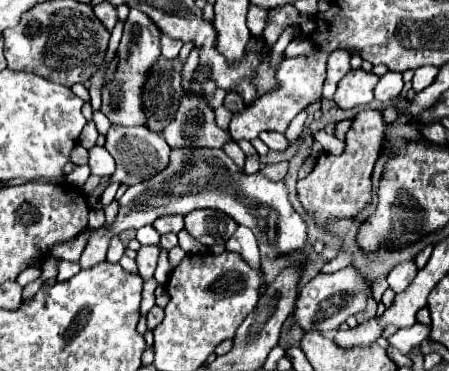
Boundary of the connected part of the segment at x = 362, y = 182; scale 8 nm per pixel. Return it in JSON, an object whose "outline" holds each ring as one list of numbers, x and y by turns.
{"outline":[[362,110,360,114,356,114,350,130,346,132,344,154,340,156,322,154,314,170,304,180,298,182,298,200,316,222,324,224,324,222,334,222,338,218,352,218,362,208,370,206,370,200,372,200,370,174,380,154,384,130,386,130,386,124,382,122,382,112]]}

